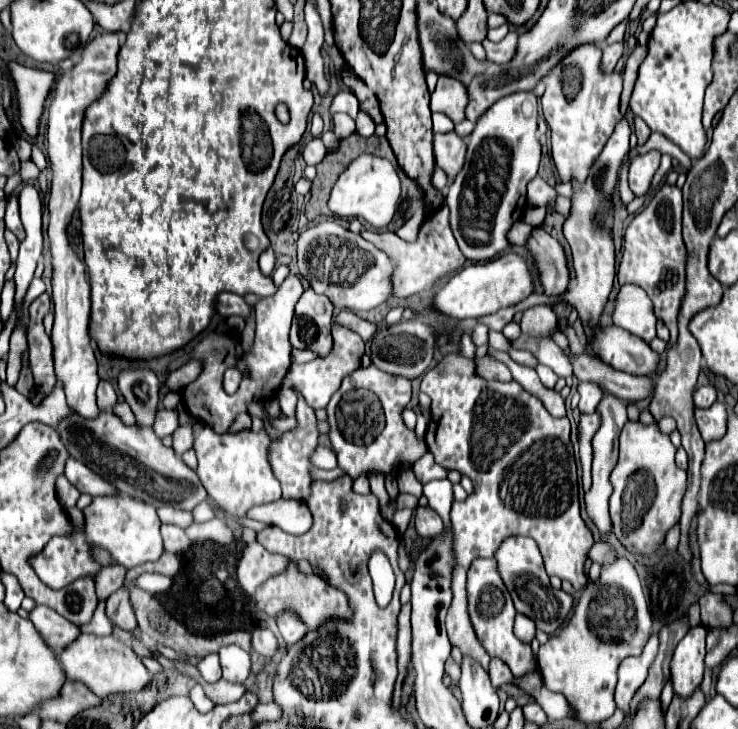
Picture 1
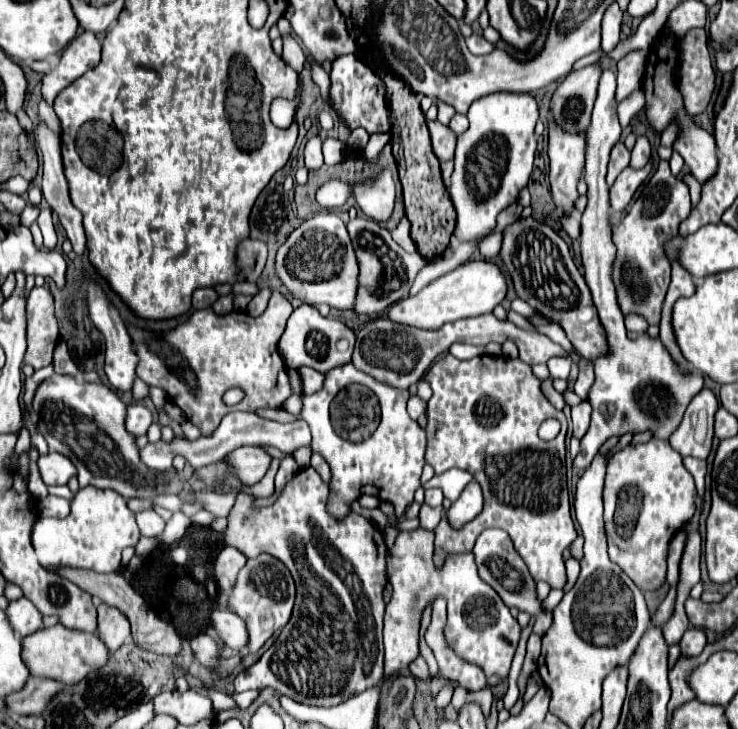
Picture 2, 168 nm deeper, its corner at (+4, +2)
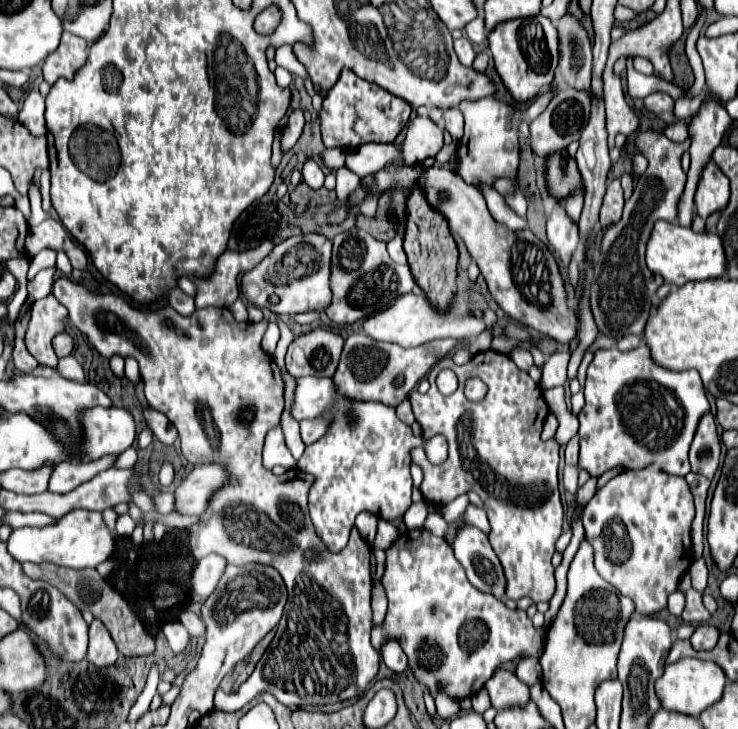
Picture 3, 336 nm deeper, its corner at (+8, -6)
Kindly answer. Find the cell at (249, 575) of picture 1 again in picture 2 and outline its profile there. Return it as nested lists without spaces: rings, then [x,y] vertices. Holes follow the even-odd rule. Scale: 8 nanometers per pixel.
[[[225,546],[217,560],[215,560],[215,576],[217,576],[217,582],[219,582],[219,588],[221,588],[221,594],[219,594],[219,604],[223,606],[233,590],[233,582],[237,580],[237,574],[241,570],[241,566],[245,566],[247,562],[247,556],[233,548],[233,546]]]

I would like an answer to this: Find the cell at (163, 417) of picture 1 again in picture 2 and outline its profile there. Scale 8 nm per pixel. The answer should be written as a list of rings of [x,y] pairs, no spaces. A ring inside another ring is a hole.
[[[135,404],[135,406],[127,406],[127,430],[135,436],[143,436],[147,434],[149,426],[155,422],[155,414],[145,408],[143,404]]]

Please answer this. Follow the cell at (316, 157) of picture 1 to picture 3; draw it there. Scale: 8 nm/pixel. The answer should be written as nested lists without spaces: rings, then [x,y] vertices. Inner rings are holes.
[[[315,160],[305,162],[305,166],[303,166],[303,182],[305,182],[309,188],[319,190],[319,188],[323,186],[323,178],[325,178],[325,174],[323,174],[321,166],[319,166]]]

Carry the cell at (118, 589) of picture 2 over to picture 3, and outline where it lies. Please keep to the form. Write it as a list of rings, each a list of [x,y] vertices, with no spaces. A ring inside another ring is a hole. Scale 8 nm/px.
[[[23,562],[21,564],[23,572],[33,578],[33,580],[43,580],[49,582],[51,586],[57,586],[57,590],[61,590],[81,612],[89,610],[97,620],[101,620],[105,624],[105,628],[109,630],[111,638],[115,640],[119,652],[123,656],[145,656],[151,654],[155,650],[155,642],[153,638],[145,632],[145,626],[141,624],[141,620],[137,618],[137,614],[129,608],[129,604],[123,600],[123,596],[119,592],[115,592],[99,574],[97,570],[73,570],[73,568],[61,568],[49,562],[43,564],[31,564],[31,562]]]

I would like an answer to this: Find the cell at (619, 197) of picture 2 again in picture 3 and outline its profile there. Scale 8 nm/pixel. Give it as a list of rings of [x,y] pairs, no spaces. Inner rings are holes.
[[[613,180],[613,182],[607,186],[605,198],[603,198],[599,224],[601,224],[603,228],[615,224],[615,222],[621,218],[621,210],[623,210],[623,188],[621,188],[621,182],[619,182],[619,180]]]

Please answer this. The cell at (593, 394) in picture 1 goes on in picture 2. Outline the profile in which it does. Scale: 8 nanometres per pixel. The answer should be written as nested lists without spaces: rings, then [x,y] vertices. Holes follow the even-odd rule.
[[[583,400],[581,404],[571,408],[571,424],[573,424],[573,434],[577,438],[581,438],[587,432],[589,418],[591,418],[591,406],[587,400]]]

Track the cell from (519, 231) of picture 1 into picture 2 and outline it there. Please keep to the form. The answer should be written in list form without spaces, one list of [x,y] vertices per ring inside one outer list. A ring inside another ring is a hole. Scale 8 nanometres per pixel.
[[[495,232],[491,238],[485,238],[481,242],[479,254],[483,258],[497,258],[499,256],[499,250],[501,250],[501,242],[503,242],[503,232]]]

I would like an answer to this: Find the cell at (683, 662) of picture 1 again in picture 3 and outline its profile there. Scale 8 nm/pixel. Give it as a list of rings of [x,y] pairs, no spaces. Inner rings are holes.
[[[711,624],[697,626],[695,634],[691,636],[691,644],[695,650],[713,650],[717,640],[719,640],[719,630]]]

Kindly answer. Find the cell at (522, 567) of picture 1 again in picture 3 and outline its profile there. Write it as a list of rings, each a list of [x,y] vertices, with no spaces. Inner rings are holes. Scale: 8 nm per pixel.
[[[461,524],[457,528],[457,534],[451,546],[453,546],[455,558],[465,568],[469,582],[481,592],[493,594],[495,598],[503,600],[505,576],[503,576],[501,562],[495,556],[487,536],[471,524]]]

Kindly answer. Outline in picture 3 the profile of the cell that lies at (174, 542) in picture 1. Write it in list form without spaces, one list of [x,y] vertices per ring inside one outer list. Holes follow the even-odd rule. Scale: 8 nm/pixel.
[[[121,514],[121,516],[117,518],[117,526],[115,526],[115,530],[117,530],[119,536],[131,536],[133,528],[135,528],[135,520],[129,518],[127,514]]]

